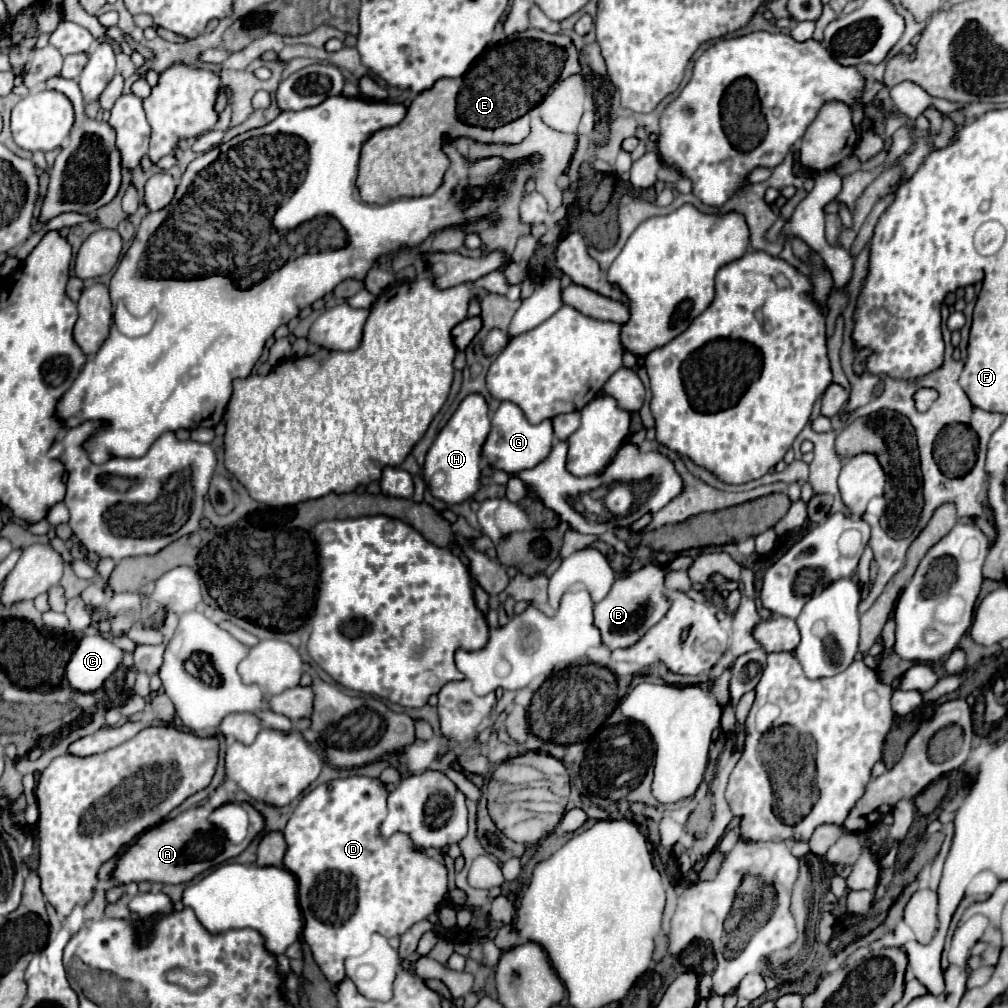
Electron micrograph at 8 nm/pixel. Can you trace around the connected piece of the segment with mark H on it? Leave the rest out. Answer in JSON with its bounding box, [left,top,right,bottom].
[424,394,490,504]

